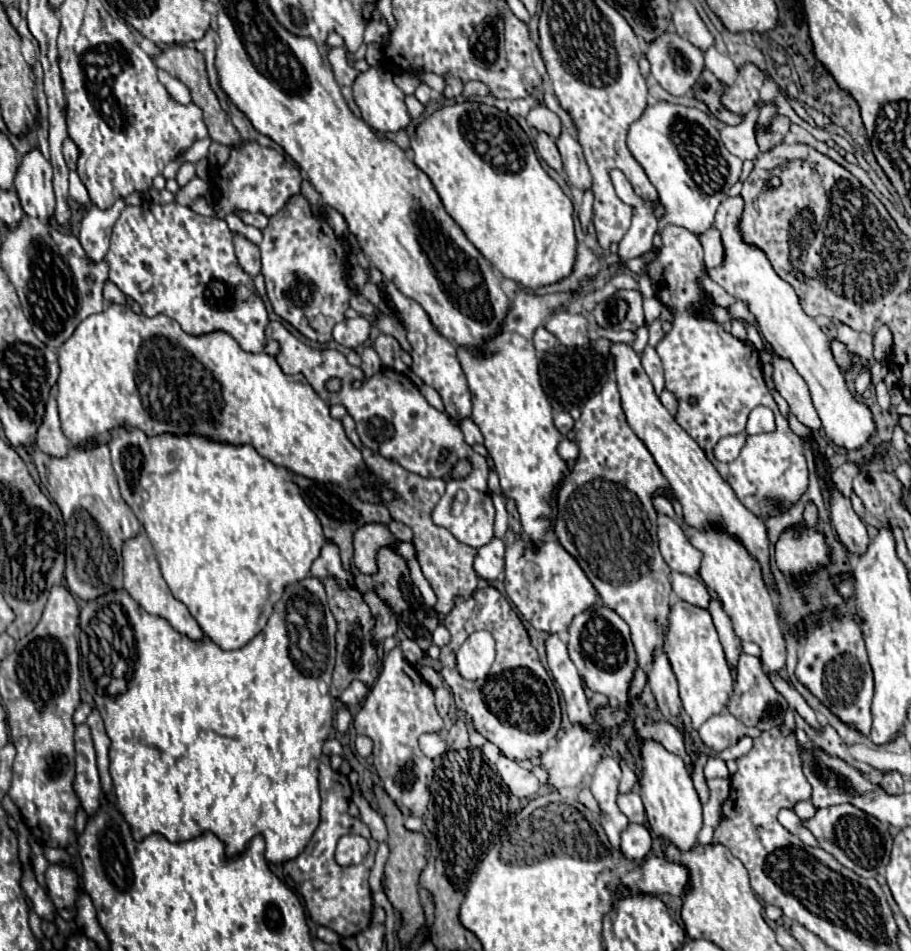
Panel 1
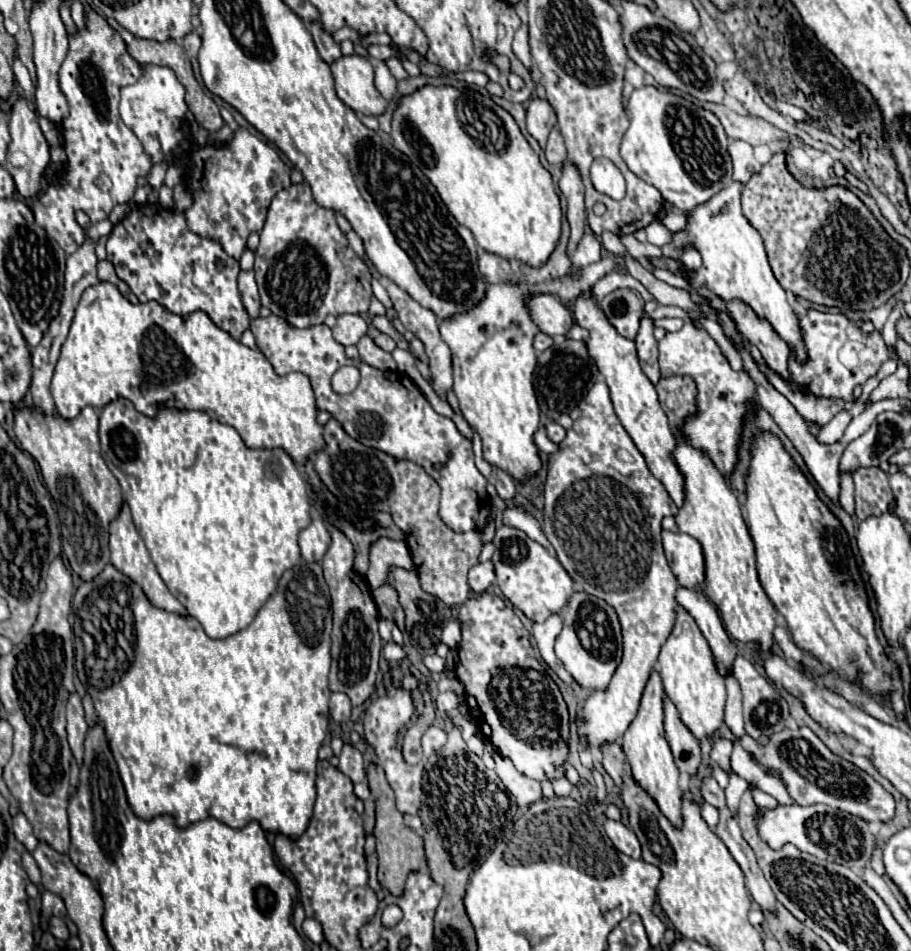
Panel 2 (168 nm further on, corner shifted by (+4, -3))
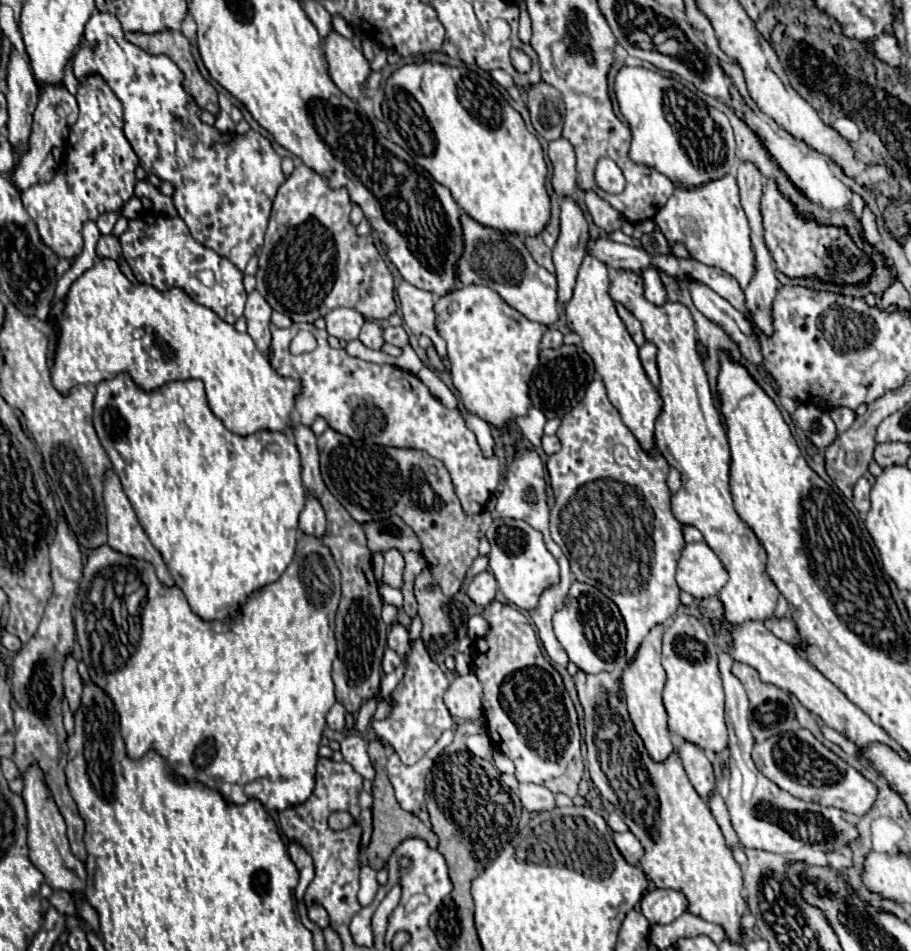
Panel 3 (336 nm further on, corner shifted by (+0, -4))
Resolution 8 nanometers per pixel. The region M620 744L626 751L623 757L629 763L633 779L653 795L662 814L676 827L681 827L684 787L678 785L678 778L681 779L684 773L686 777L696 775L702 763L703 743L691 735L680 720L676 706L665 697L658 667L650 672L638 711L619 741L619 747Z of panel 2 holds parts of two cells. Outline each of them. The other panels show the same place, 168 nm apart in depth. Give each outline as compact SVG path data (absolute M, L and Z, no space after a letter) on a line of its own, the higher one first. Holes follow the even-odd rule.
M655 667L647 679L642 698L640 698L638 711L619 741L619 747L622 744L624 751L626 751L626 755L623 757L629 763L633 779L641 784L641 787L645 787L646 791L650 792L650 795L653 795L662 814L676 827L681 827L681 803L684 787L678 785L678 778L681 779L681 776L678 767L674 763L668 740L666 740L664 697L663 680L658 667Z
M664 697L664 728L666 740L670 745L674 763L680 776L696 775L702 763L703 743L691 735L688 727L682 723L676 706Z

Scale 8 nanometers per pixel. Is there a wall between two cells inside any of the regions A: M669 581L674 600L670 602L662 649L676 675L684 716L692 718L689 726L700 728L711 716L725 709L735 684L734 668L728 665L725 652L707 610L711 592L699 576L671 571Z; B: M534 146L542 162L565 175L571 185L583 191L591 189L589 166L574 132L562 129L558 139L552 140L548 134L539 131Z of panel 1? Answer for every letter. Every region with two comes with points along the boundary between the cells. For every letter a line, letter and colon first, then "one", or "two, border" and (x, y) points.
A: two, border (676, 599), (684, 599), (706, 609)
B: two, border (555, 140), (554, 143), (565, 174)

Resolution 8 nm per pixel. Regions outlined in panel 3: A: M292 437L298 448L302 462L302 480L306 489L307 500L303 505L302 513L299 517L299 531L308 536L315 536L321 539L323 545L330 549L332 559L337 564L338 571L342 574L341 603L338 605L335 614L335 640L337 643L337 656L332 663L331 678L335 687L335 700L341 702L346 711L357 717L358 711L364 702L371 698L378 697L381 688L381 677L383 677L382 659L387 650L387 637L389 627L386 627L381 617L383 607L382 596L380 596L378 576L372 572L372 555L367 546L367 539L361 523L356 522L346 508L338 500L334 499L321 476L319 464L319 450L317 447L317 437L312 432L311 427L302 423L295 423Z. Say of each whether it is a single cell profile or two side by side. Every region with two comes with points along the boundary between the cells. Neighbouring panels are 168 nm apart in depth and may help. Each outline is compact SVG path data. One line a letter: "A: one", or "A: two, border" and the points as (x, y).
A: two, border (308, 494), (310, 493), (319, 502), (324, 512), (325, 529), (321, 539)

